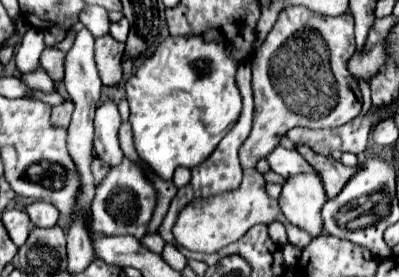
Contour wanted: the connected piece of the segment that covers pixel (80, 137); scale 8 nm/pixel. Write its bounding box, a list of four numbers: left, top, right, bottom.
[64,28,102,214]

